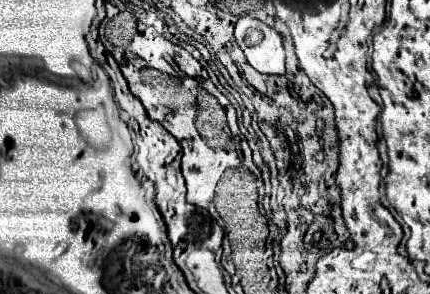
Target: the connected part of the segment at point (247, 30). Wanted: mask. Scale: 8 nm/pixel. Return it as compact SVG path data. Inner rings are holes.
M241 16L235 24L235 42L239 48L245 52L247 62L261 74L283 74L285 72L285 50L283 50L283 40L281 36L267 26L263 20L255 16Z

